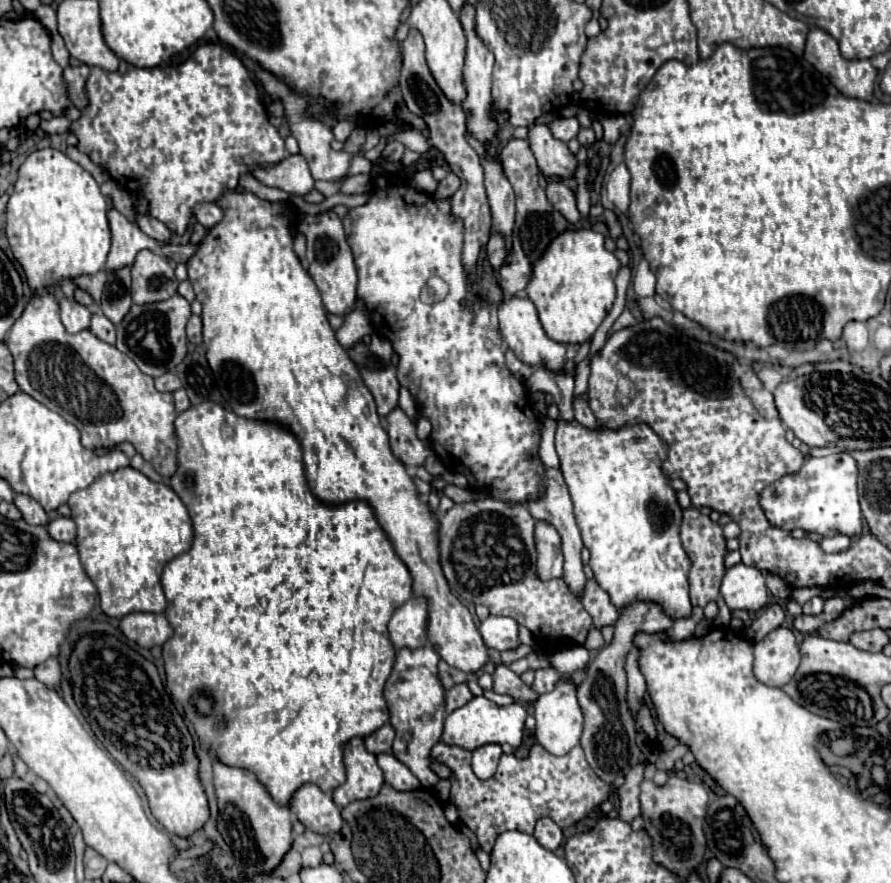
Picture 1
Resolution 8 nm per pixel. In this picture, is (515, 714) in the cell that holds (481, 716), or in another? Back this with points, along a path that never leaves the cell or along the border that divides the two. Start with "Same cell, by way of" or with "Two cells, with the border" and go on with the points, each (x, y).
Same cell, by way of (499, 719)

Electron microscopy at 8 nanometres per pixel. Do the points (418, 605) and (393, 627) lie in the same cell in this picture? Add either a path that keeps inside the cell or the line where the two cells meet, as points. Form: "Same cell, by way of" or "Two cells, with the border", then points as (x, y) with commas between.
Same cell, by way of (408, 624)

